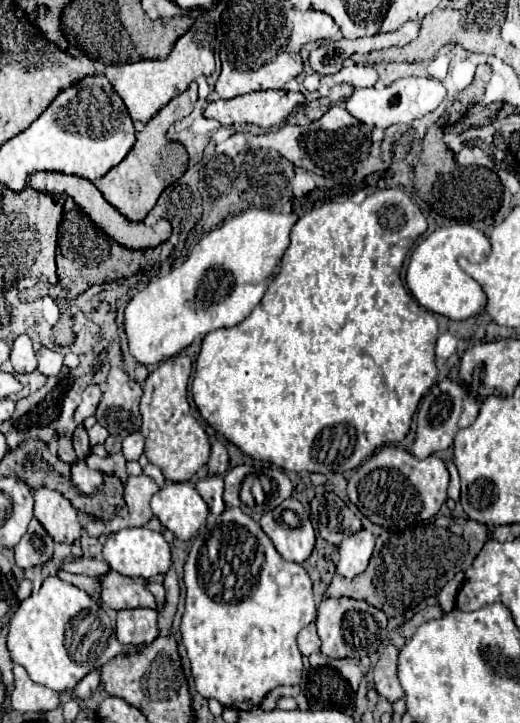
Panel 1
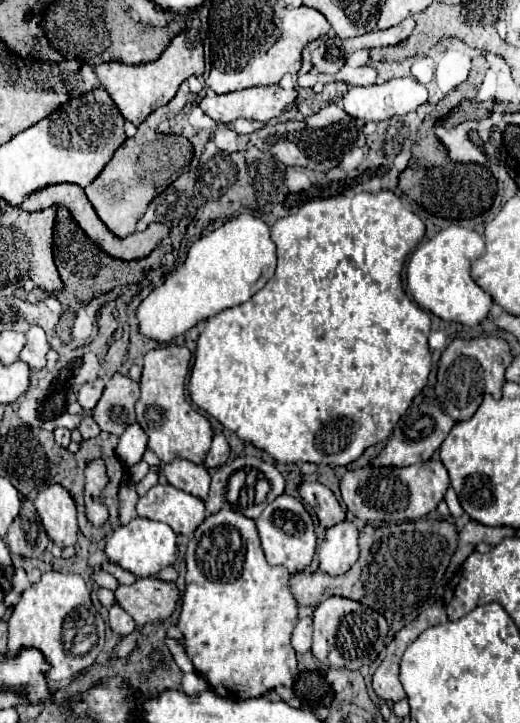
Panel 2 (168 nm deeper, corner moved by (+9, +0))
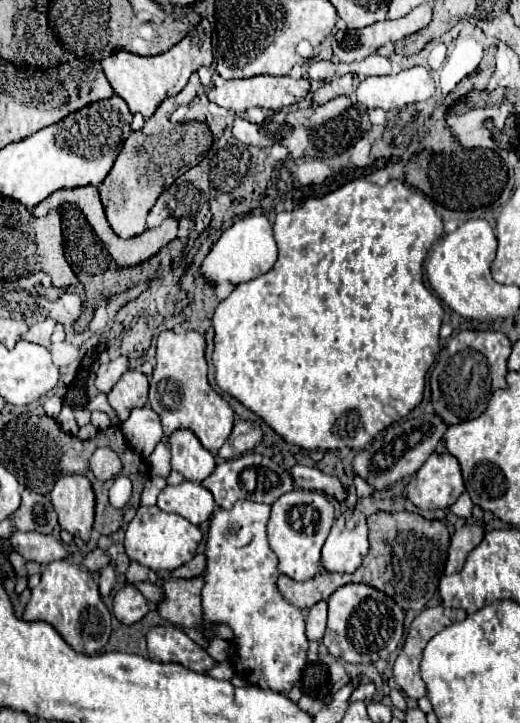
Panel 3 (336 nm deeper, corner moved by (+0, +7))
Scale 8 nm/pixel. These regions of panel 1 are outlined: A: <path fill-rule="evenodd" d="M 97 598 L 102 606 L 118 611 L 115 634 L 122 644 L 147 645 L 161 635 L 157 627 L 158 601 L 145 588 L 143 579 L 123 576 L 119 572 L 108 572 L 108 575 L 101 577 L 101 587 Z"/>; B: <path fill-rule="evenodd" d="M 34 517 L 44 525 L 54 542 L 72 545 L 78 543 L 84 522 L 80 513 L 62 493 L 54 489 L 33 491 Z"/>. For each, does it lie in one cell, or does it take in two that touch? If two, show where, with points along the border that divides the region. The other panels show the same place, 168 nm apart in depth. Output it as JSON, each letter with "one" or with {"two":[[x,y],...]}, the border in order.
{"A":{"two":[[156,609],[134,607],[117,610]]},"B":"one"}

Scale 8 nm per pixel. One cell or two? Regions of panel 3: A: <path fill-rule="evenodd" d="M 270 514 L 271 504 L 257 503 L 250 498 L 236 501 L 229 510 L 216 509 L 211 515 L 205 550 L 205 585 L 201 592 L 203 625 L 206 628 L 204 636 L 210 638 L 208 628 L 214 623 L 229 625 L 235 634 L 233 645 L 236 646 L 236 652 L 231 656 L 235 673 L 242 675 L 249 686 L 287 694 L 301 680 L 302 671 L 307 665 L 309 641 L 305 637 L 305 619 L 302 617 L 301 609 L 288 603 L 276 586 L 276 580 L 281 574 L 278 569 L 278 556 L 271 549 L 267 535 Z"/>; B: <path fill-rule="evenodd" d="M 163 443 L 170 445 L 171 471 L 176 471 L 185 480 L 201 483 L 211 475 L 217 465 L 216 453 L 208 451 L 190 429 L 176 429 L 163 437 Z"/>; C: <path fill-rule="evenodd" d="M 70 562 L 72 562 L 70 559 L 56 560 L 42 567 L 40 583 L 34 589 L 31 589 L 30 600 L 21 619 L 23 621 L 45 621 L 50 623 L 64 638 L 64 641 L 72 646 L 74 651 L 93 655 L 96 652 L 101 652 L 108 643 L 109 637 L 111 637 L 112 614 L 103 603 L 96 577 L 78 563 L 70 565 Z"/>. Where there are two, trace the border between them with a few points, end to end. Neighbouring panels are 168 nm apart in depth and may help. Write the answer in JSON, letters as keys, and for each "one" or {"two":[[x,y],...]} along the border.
{"A":"one","B":"one","C":"one"}

